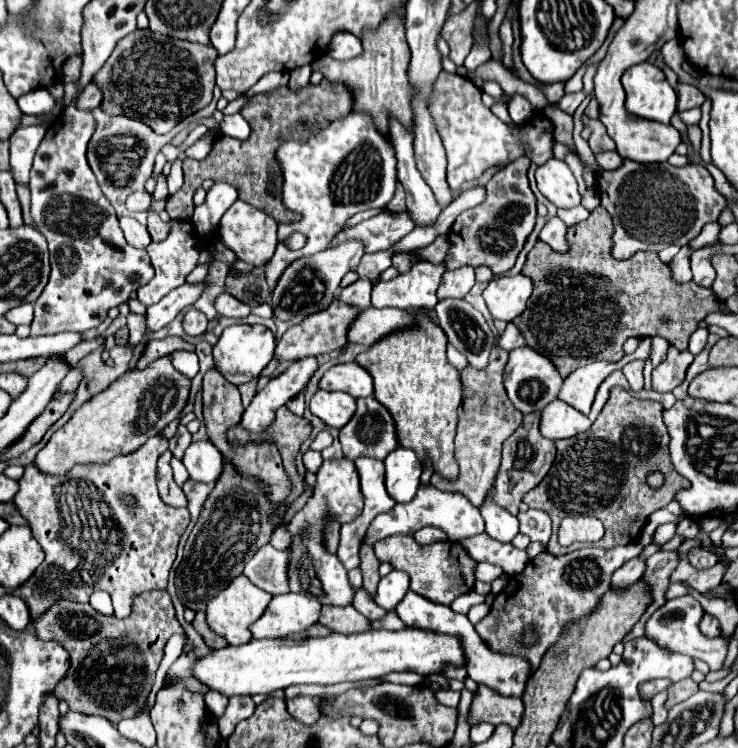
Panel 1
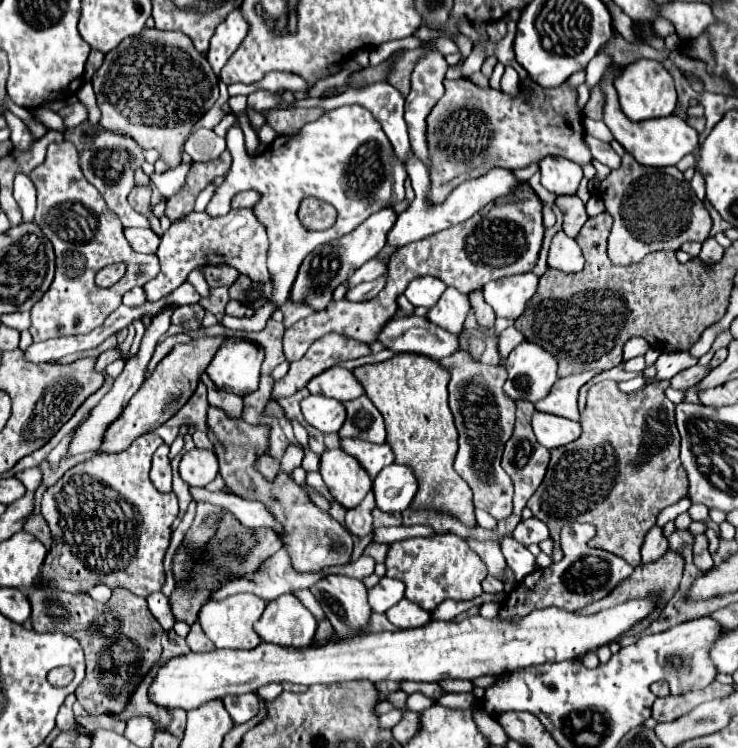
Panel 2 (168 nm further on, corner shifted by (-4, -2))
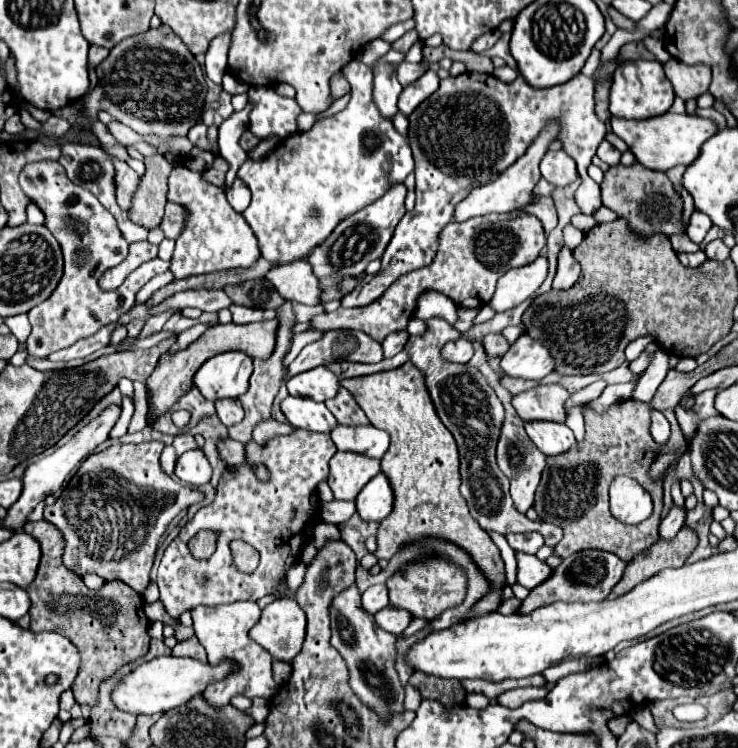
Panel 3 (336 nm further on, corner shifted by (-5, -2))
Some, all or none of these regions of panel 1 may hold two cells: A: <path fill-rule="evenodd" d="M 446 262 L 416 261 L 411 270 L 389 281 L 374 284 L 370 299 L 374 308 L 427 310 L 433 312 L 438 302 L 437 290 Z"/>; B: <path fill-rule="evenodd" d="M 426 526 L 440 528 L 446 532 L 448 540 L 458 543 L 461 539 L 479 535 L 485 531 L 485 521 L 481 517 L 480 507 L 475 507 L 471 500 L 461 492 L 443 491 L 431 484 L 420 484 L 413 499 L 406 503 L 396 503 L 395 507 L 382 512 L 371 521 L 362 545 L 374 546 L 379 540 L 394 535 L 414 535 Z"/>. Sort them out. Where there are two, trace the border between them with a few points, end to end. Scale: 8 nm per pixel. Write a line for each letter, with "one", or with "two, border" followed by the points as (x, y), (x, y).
A: one
B: one

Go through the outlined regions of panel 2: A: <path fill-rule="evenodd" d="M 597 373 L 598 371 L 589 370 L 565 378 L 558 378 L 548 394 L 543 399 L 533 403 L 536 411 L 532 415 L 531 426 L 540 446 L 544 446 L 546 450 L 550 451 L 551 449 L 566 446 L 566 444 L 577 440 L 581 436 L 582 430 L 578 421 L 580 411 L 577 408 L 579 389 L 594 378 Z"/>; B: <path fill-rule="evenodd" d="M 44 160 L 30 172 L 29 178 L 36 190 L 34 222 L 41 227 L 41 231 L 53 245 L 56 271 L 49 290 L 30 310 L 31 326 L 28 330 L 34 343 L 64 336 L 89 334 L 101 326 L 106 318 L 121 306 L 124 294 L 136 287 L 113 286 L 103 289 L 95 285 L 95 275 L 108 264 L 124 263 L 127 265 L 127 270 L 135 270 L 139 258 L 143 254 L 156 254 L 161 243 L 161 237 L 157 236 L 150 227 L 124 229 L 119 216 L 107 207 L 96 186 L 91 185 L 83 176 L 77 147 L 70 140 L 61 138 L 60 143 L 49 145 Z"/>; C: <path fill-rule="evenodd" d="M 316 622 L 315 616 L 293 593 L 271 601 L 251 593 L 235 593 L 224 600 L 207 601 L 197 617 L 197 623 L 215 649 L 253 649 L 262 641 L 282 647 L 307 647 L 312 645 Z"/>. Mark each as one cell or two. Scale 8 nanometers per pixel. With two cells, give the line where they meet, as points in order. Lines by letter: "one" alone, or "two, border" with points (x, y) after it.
A: two, border (535, 411), (553, 413), (577, 421)
B: two, border (124, 229), (123, 235), (128, 245), (134, 251), (142, 254)
C: two, border (266, 601), (264, 609), (252, 624), (254, 632), (262, 640)

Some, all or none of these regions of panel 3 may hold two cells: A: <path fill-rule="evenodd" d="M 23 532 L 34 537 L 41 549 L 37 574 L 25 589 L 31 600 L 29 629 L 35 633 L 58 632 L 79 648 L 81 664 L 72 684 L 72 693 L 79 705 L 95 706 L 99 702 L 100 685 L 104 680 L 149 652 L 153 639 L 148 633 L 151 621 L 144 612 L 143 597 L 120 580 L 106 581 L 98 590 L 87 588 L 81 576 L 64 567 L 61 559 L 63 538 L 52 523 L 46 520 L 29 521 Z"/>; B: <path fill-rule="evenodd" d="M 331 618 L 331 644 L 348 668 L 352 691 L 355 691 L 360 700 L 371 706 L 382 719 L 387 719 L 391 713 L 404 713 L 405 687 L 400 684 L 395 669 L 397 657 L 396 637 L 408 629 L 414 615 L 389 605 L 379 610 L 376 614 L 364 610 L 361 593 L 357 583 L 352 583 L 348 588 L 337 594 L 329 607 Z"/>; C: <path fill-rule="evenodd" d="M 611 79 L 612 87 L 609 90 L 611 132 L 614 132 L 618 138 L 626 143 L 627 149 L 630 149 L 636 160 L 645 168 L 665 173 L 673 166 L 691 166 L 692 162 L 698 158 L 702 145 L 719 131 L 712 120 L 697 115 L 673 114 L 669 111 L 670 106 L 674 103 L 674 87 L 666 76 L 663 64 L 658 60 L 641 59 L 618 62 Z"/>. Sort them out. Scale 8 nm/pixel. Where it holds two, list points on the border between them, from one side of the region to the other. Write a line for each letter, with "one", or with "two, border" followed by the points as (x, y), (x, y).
A: one
B: two, border (374, 614), (374, 620), (393, 635)
C: two, border (668, 111), (644, 119), (624, 118), (618, 115), (611, 116)

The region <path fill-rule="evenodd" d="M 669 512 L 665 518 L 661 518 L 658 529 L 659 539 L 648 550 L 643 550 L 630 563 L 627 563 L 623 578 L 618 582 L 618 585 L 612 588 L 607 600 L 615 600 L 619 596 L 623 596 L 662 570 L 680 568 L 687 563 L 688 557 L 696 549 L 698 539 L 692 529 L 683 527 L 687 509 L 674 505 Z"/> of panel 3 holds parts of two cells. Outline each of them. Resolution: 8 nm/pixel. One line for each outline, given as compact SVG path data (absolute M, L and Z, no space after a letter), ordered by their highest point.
M674 505L669 512L665 518L661 518L658 529L659 538L662 538L664 541L672 541L672 538L680 533L687 509Z
M682 527L672 541L659 538L648 550L643 550L630 563L627 563L623 578L614 586L607 600L623 596L648 578L656 576L665 569L676 569L687 563L697 545L696 534L692 529Z

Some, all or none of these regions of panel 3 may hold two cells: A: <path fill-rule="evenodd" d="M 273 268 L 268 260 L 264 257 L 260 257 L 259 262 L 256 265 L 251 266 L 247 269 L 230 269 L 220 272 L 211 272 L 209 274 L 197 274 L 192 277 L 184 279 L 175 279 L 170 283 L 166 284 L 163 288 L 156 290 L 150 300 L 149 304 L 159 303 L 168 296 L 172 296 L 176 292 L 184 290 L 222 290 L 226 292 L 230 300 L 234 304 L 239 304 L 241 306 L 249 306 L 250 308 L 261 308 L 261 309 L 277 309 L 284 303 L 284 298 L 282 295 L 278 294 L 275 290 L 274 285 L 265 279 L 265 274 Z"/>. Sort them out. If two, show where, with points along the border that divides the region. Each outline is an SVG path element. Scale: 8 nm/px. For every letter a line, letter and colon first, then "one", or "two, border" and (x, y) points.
A: two, border (264, 277), (247, 279), (237, 284), (226, 285), (223, 288)

